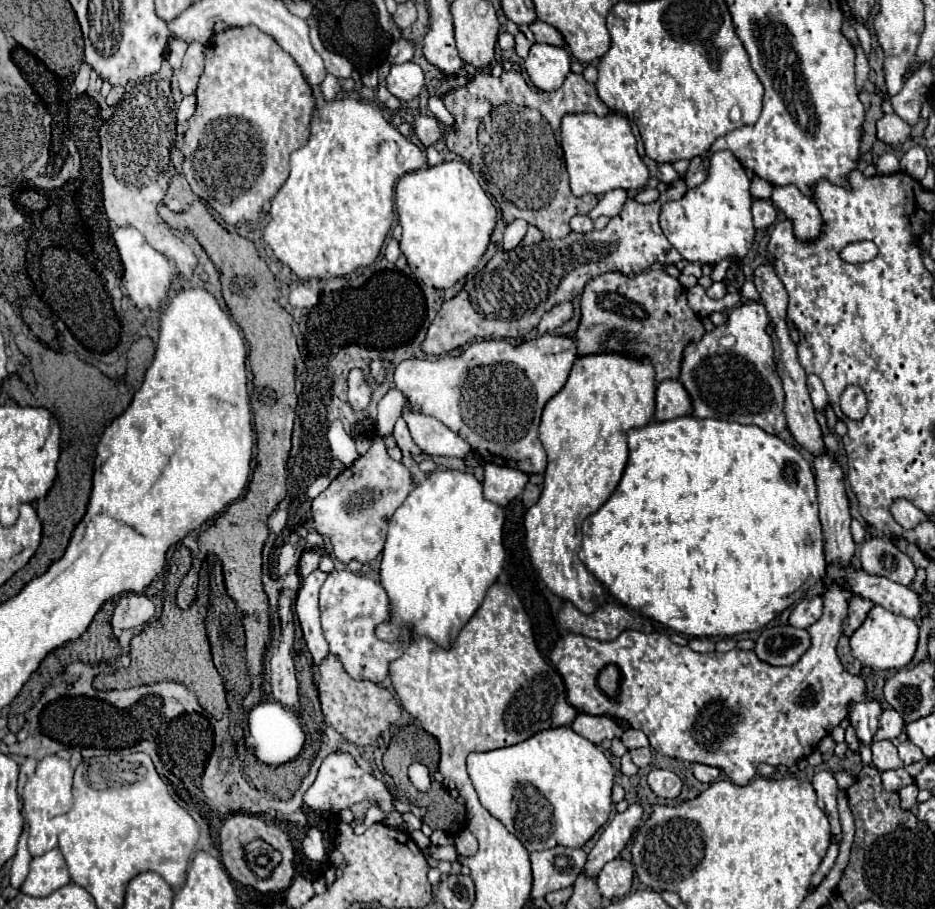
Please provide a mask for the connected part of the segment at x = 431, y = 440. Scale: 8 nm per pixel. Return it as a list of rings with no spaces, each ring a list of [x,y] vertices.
[[[408,403],[402,411],[402,417],[406,419],[418,449],[430,457],[466,457],[472,451],[472,447],[446,425],[434,417],[414,413]]]

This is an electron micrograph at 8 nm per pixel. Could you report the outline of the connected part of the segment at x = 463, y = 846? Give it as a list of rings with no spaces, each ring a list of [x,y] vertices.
[[[468,829],[460,831],[460,833],[454,837],[454,845],[456,845],[458,853],[464,855],[464,857],[472,857],[472,855],[478,851],[478,841],[476,841],[476,837],[474,837]]]

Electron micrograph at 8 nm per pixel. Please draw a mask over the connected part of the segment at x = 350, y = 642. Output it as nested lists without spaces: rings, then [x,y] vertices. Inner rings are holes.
[[[348,569],[332,571],[320,591],[320,611],[322,611],[322,629],[330,645],[330,651],[340,657],[344,669],[354,679],[368,679],[380,683],[388,675],[388,663],[398,659],[404,653],[404,643],[384,643],[374,635],[378,623],[386,621],[388,595],[384,587],[364,575],[356,575]]]

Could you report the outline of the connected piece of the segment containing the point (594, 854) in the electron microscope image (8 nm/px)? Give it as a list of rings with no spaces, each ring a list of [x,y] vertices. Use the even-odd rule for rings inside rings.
[[[638,803],[630,805],[628,811],[624,813],[616,813],[616,817],[608,823],[608,827],[604,827],[600,839],[596,841],[596,845],[588,855],[588,861],[584,865],[586,877],[596,877],[598,871],[610,859],[616,859],[620,855],[624,845],[632,839],[634,829],[640,825],[640,819],[642,819],[642,807]]]

